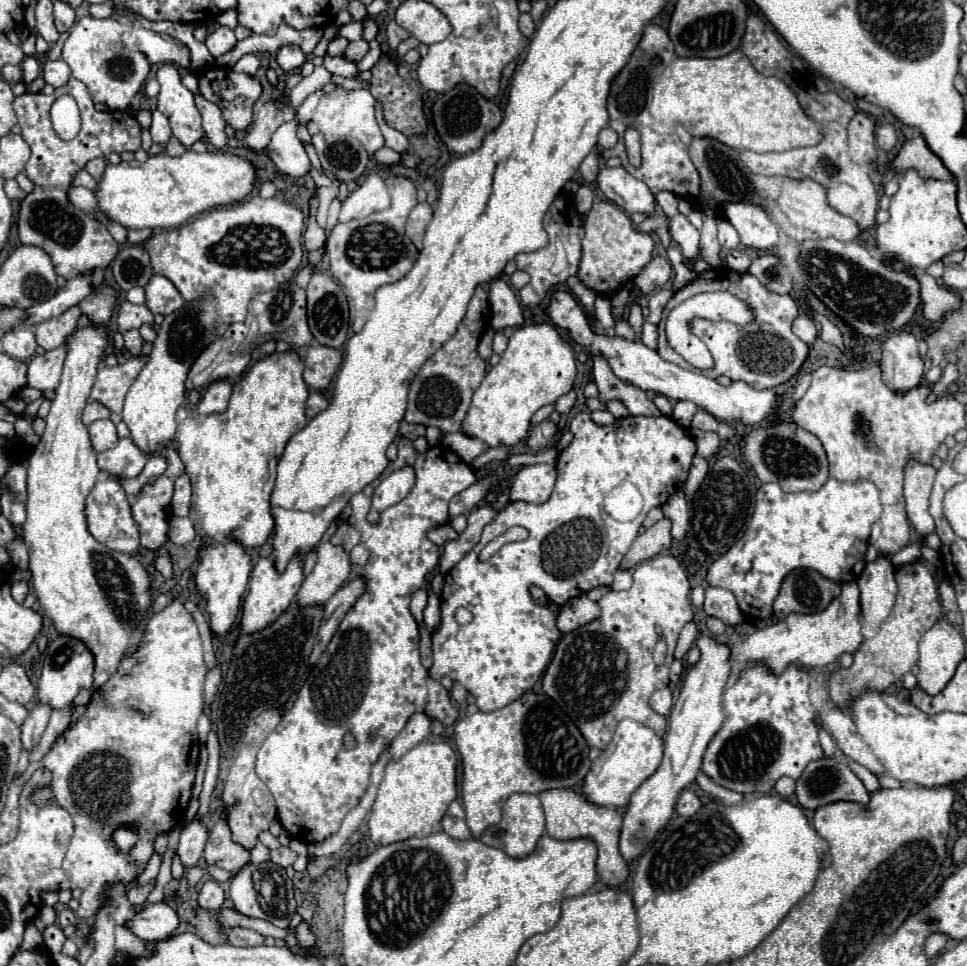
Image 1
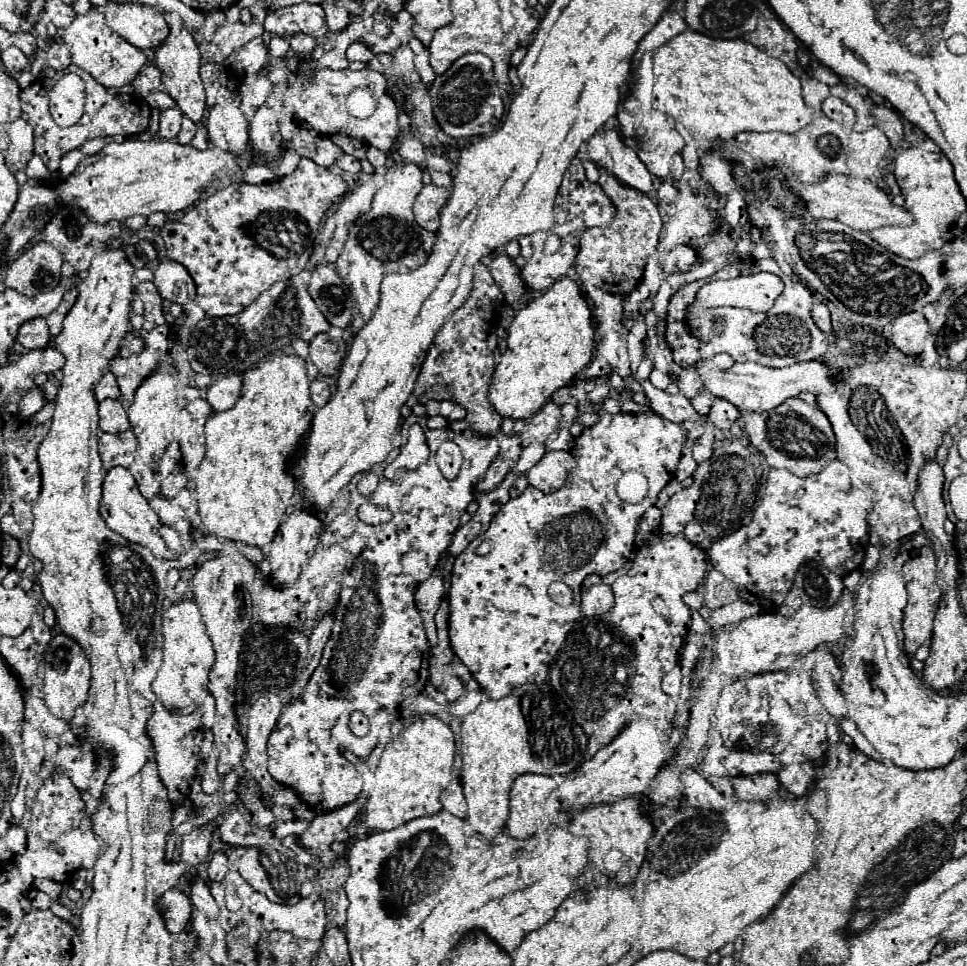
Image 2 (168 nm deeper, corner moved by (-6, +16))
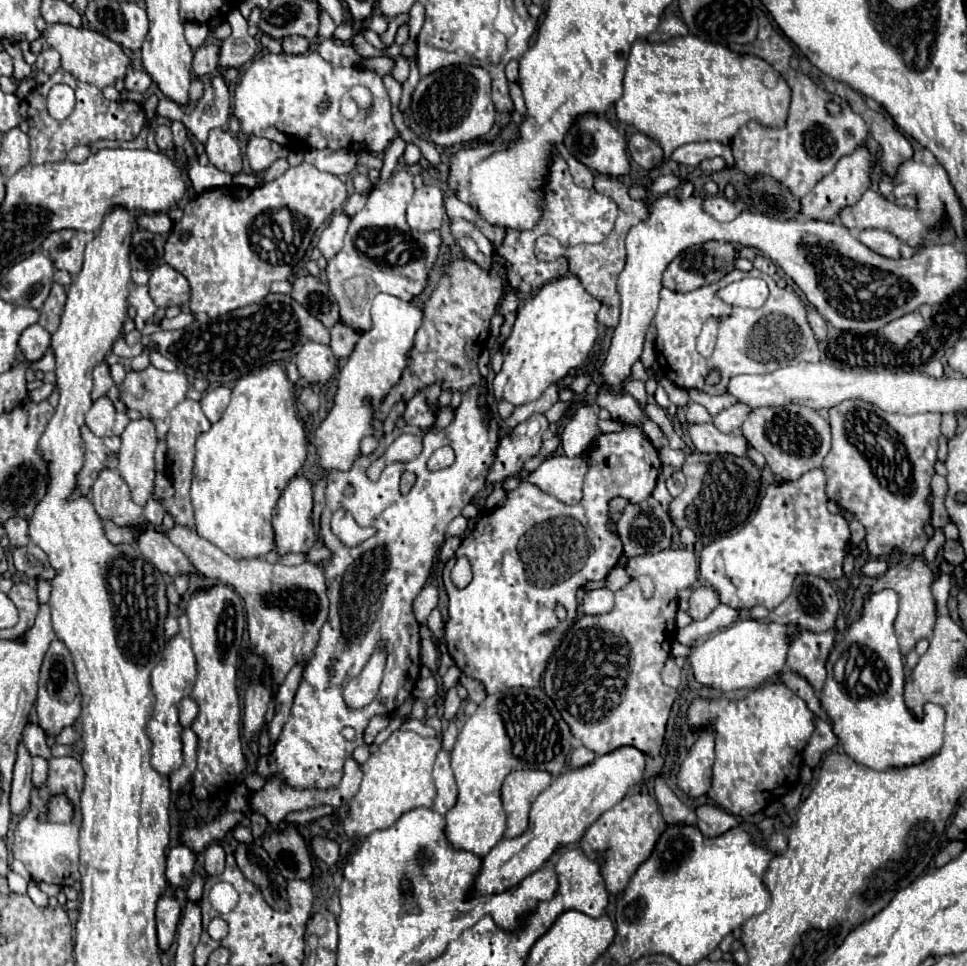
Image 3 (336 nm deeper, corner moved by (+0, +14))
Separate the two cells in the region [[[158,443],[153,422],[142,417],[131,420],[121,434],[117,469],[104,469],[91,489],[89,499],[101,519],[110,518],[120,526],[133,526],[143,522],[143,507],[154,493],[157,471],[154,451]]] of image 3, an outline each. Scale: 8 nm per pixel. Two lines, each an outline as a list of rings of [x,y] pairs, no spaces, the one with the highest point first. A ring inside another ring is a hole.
[[[144,417],[139,420],[131,420],[128,426],[125,426],[124,433],[121,434],[117,472],[120,473],[120,476],[128,485],[133,502],[143,507],[154,493],[154,481],[157,473],[154,468],[154,451],[157,443],[154,424],[151,420]]]
[[[104,469],[91,489],[89,499],[101,519],[110,518],[120,526],[143,522],[143,506],[135,504],[117,469]]]

